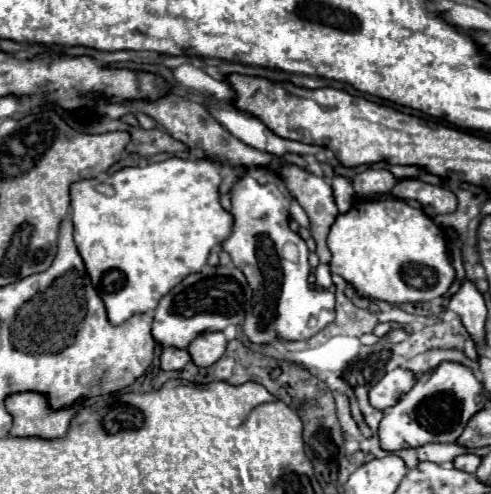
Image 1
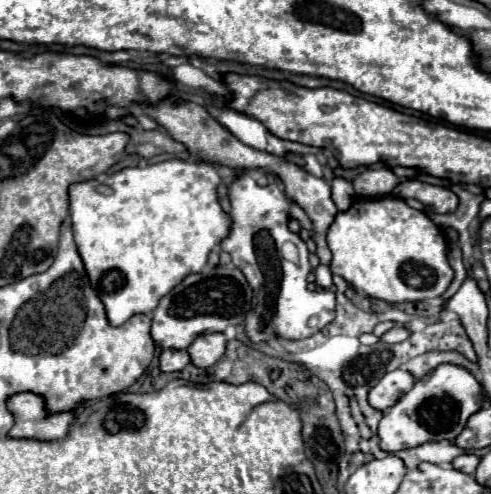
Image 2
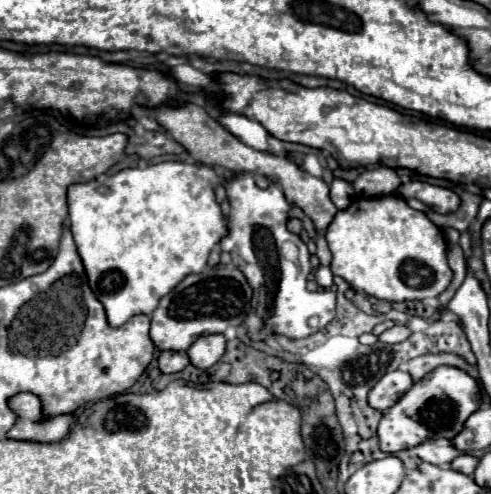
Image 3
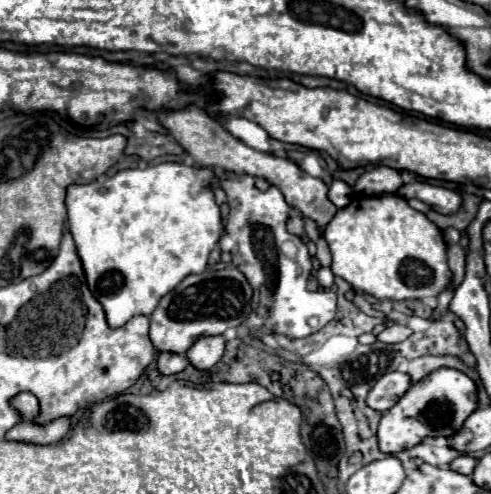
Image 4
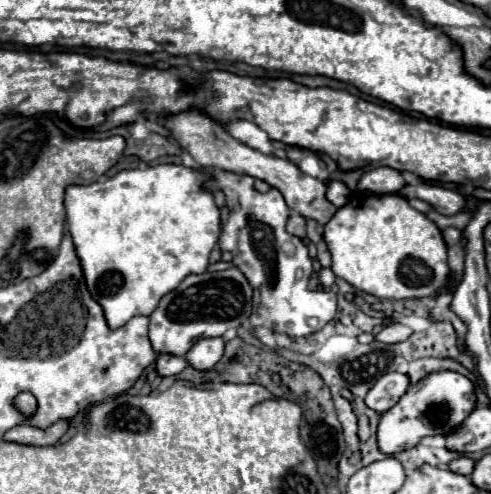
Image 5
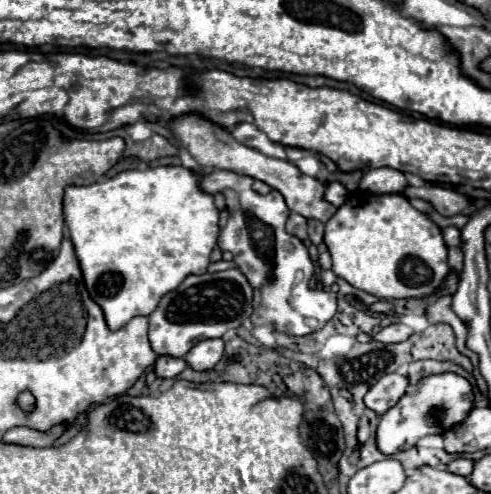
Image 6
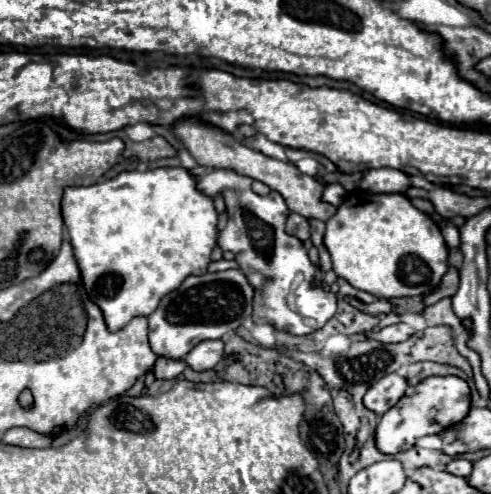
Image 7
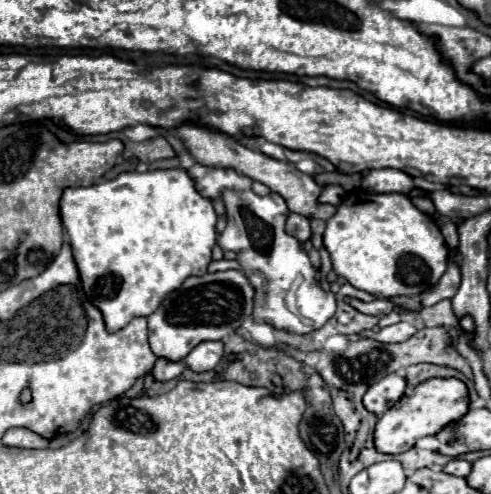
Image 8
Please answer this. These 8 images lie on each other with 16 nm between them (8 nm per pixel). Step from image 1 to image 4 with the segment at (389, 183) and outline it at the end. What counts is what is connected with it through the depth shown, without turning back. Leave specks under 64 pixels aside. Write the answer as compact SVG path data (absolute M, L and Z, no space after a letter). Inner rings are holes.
M378 166L372 170L366 170L354 184L354 190L366 196L382 196L382 194L394 194L396 188L400 188L402 176L394 168Z

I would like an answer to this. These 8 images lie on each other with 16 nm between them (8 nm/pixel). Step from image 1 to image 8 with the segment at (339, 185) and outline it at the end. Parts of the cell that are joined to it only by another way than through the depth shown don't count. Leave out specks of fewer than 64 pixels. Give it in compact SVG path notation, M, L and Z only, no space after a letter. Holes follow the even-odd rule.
M334 184L334 186L326 186L326 188L324 188L324 192L322 192L320 200L322 200L322 202L328 202L328 204L338 206L338 204L342 202L342 196L344 196L344 188Z

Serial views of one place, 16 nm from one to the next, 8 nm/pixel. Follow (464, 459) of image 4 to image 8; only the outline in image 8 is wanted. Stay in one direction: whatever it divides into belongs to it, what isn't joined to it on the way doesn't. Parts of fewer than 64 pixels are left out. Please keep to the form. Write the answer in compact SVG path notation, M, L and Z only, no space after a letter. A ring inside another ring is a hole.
M452 458L448 464L446 464L446 468L444 468L446 472L452 472L454 476L468 476L470 474L470 470L472 470L472 464L470 462L466 462L466 460L462 460L462 458Z

